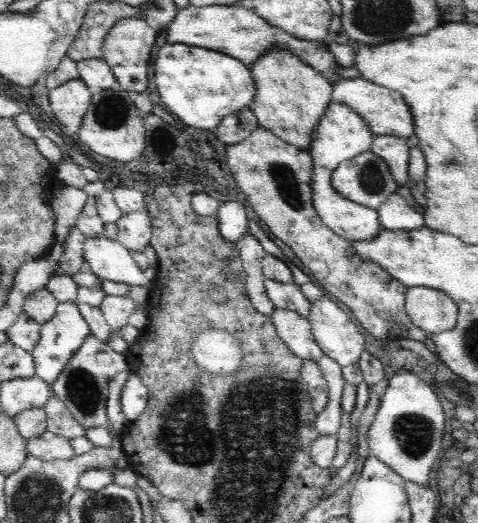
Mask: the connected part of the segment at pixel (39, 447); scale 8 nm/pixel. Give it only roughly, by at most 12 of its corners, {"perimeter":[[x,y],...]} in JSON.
{"perimeter":[[45,432],[31,440],[29,455],[46,462],[76,455],[69,439]]}

